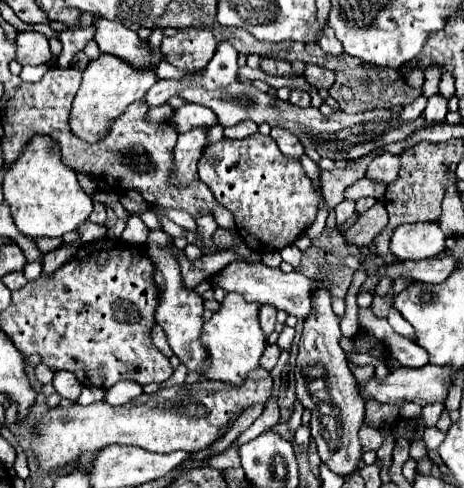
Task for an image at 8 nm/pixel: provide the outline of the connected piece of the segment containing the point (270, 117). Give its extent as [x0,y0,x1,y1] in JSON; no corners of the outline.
[179,82,435,160]

